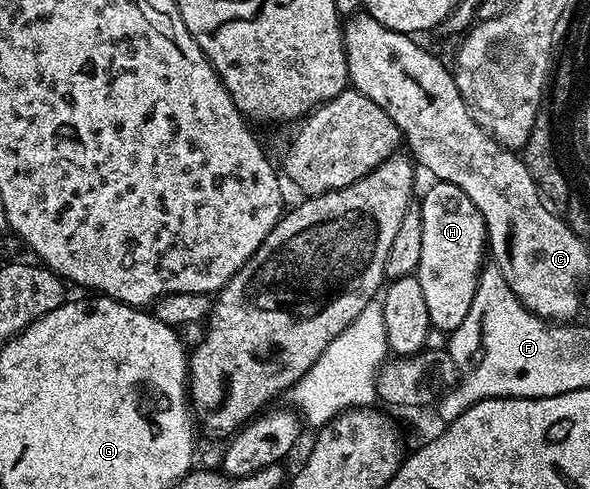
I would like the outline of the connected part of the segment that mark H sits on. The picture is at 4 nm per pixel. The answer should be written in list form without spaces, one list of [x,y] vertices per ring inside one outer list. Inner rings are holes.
[[[434,180],[432,184],[419,204],[423,236],[422,254],[415,276],[426,300],[430,326],[450,333],[463,323],[464,316],[471,309],[471,299],[482,272],[483,255],[487,253],[488,237],[479,207],[475,207],[475,203],[455,187],[455,183]]]

